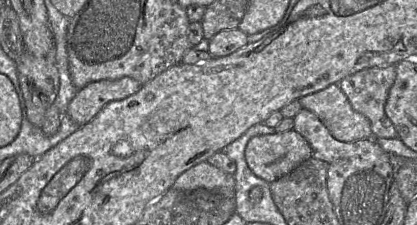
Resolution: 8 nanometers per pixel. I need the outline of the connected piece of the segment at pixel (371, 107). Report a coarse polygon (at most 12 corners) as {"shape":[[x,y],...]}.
{"shape":[[396,65],[338,83],[373,138],[398,137],[385,113]]}

